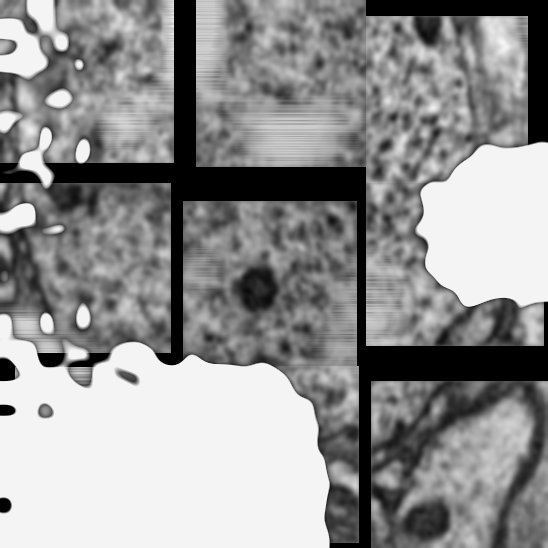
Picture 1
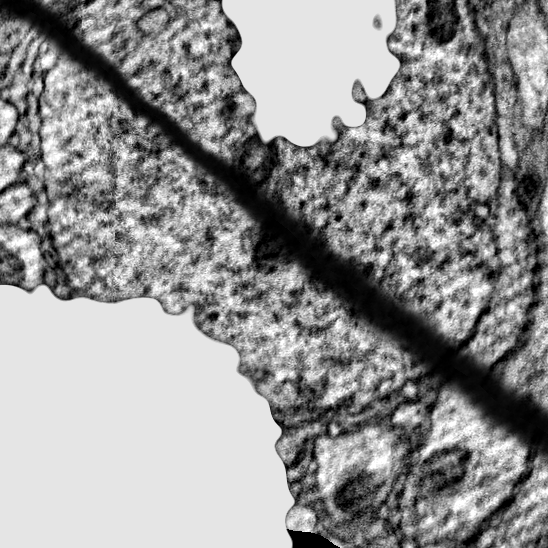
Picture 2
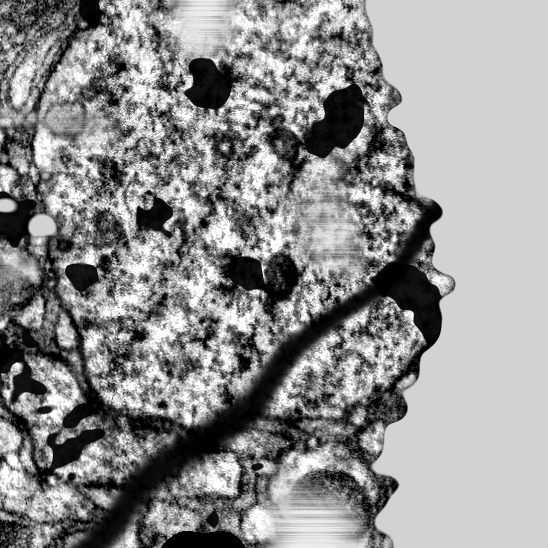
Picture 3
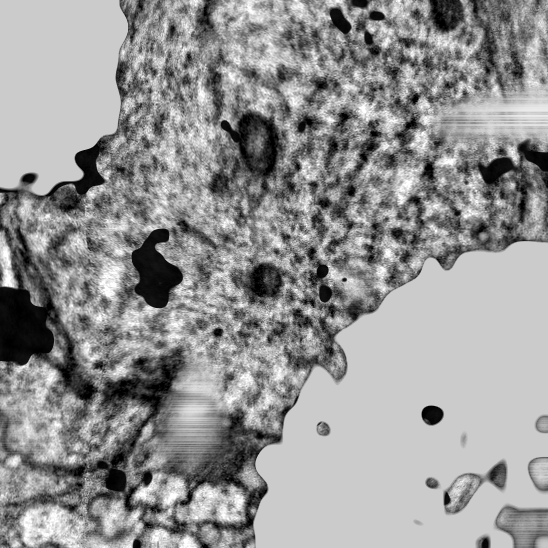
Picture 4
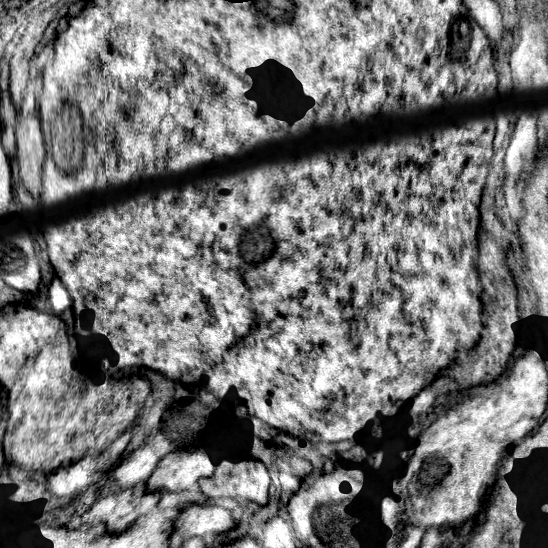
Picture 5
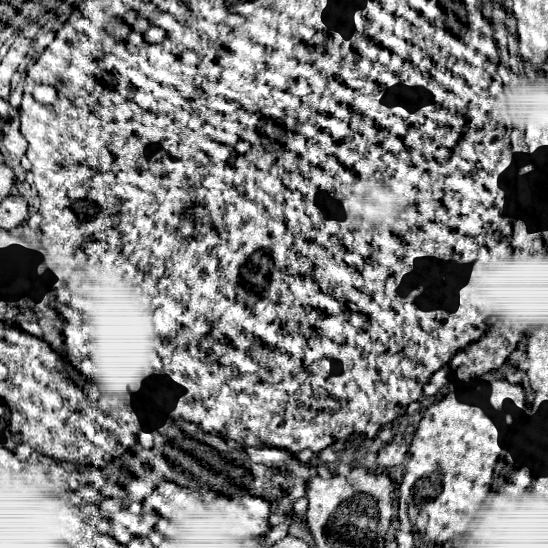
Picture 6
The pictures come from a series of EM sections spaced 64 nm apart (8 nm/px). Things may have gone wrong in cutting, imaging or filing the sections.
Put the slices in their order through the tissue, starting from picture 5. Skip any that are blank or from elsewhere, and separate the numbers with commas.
5, 3, 1, 6, 4, 2

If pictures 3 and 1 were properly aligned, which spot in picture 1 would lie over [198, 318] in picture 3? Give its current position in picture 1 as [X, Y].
[165, 283]

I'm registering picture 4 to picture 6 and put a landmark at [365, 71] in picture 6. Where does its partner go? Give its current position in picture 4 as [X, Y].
[360, 75]

